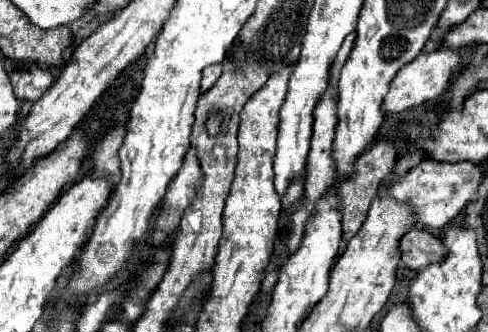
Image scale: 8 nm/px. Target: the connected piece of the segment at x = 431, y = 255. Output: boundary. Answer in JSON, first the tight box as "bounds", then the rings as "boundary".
{"bounds":[401,228,447,270],"boundary":[[[411,228],[401,238],[401,260],[405,260],[405,266],[411,270],[423,270],[425,266],[433,262],[441,262],[447,254],[447,248],[441,244],[439,238],[433,234],[421,230],[421,228]]]}

